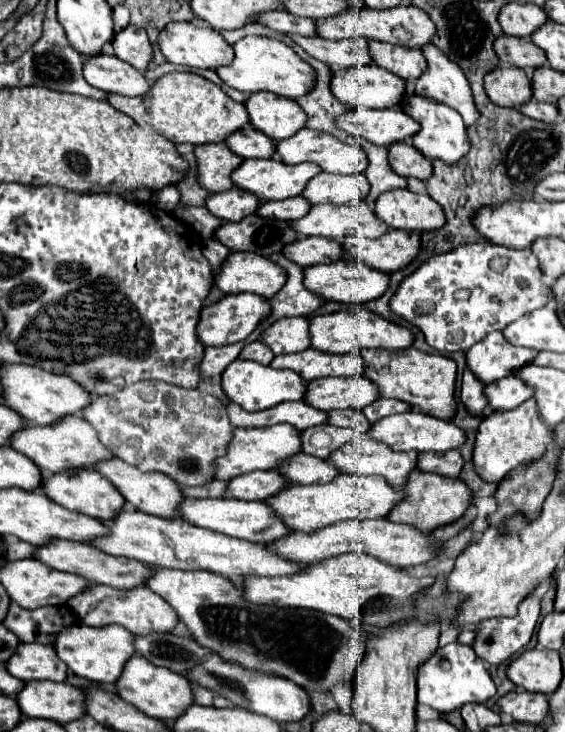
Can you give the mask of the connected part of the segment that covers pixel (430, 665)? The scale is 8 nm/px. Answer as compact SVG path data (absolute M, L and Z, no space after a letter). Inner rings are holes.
M446 644L438 648L422 668L418 668L418 702L428 704L438 712L452 712L468 702L486 702L496 694L496 686L486 670L486 664L474 656L474 648L468 644Z

